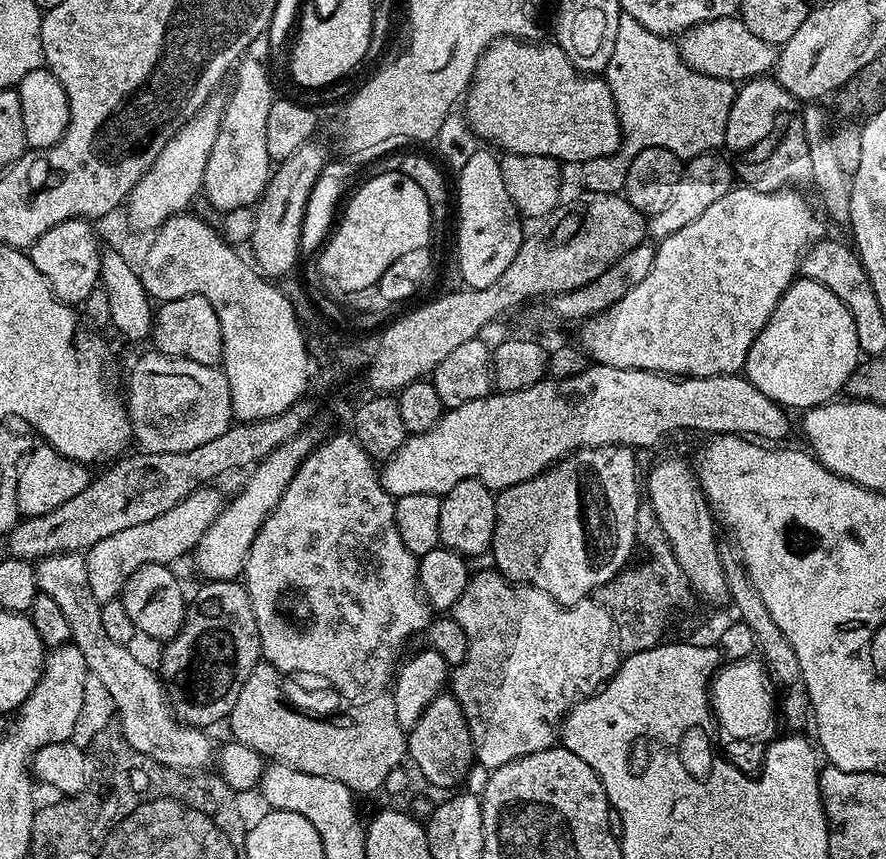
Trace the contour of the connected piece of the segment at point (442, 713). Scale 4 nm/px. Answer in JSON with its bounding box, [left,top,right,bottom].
[406,695,474,789]

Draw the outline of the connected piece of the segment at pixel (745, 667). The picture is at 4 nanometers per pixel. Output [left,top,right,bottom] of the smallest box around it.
[710,658,778,773]

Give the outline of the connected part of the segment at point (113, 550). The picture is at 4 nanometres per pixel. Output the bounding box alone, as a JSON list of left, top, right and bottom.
[86,486,222,602]

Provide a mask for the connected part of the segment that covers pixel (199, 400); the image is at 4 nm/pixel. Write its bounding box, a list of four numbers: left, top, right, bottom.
[126,350,234,454]

